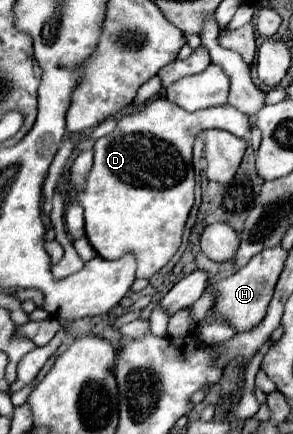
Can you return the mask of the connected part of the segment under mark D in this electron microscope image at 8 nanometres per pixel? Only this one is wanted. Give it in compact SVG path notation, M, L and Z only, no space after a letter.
M151 98L151 102L147 102L143 110L119 116L117 128L119 130L113 130L111 134L95 142L95 162L91 172L87 174L85 188L77 190L69 184L67 192L71 202L85 210L85 236L89 238L95 252L101 258L117 260L119 256L123 256L123 252L131 250L137 256L137 278L151 278L173 258L173 254L181 246L183 226L193 206L195 174L191 164L191 148L195 136L207 128L221 128L243 140L249 140L253 118L231 104L205 108L199 112L183 112L183 108L171 104L167 98Z

